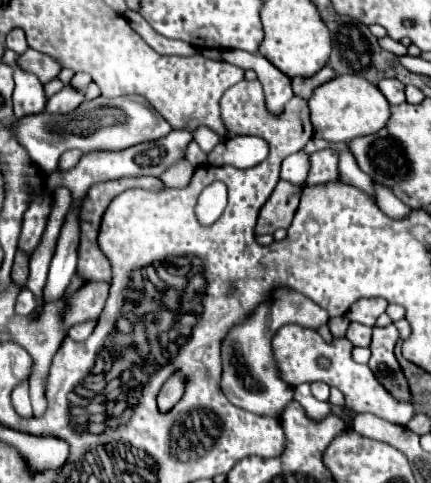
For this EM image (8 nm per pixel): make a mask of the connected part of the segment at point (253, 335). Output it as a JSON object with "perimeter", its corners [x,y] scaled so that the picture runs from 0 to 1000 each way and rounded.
{"perimeter":[[[645,600],[622,625],[599,634],[599,642],[571,667],[548,675],[524,696],[524,708],[515,708],[515,807],[524,824],[552,845],[603,861],[650,865],[654,849],[673,832],[682,832],[682,803],[654,787],[631,729],[631,700],[645,679],[664,671],[691,671],[733,683],[761,671],[761,650],[742,634],[719,625],[719,617],[691,605]]]}

